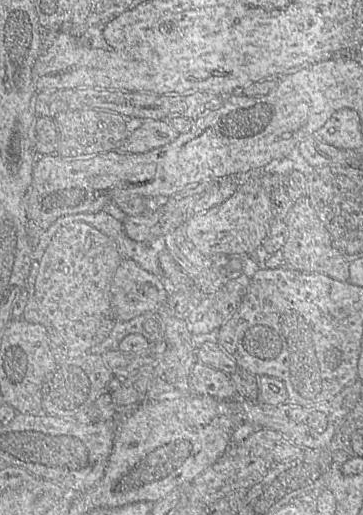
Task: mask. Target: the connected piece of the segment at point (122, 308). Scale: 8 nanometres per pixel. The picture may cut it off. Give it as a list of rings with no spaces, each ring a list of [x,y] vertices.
[[[129,258],[120,262],[111,285],[111,304],[116,320],[129,321],[148,311],[156,311],[167,296],[167,285],[162,278],[143,269],[138,263]]]

